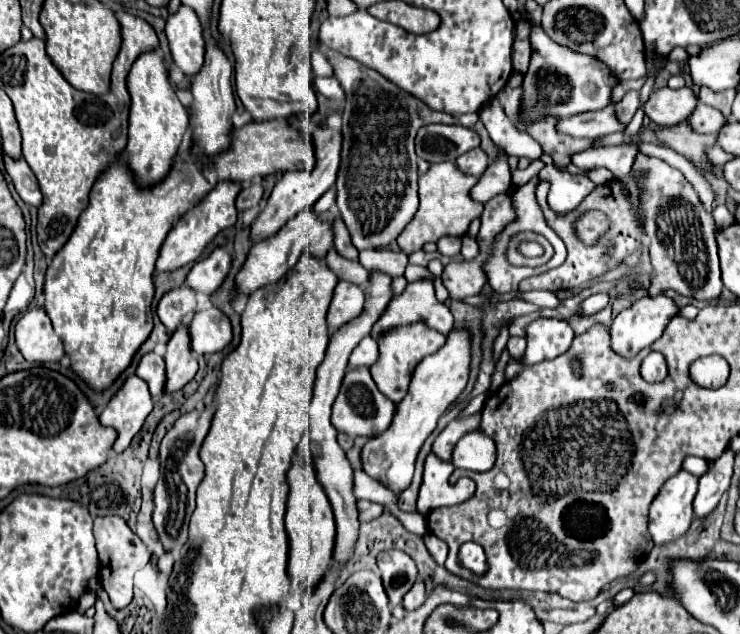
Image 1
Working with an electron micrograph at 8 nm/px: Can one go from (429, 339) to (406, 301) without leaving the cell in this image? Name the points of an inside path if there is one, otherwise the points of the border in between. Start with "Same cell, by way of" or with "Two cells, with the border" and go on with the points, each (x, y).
Two cells, with the border (377, 340), (387, 330), (393, 330), (396, 327), (415, 322), (424, 322), (428, 327), (436, 328), (437, 332), (447, 336)

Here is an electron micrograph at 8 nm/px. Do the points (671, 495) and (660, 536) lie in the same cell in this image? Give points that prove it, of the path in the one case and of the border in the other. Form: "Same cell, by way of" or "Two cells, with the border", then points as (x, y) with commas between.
Same cell, by way of (666, 516)

